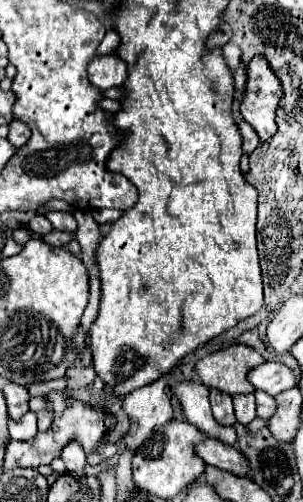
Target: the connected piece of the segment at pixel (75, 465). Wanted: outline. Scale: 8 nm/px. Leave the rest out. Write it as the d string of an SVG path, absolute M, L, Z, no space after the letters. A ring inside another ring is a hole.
M74 441L74 443L68 443L66 449L62 451L62 461L66 465L66 473L76 479L78 483L86 479L86 455L82 453L82 447Z

